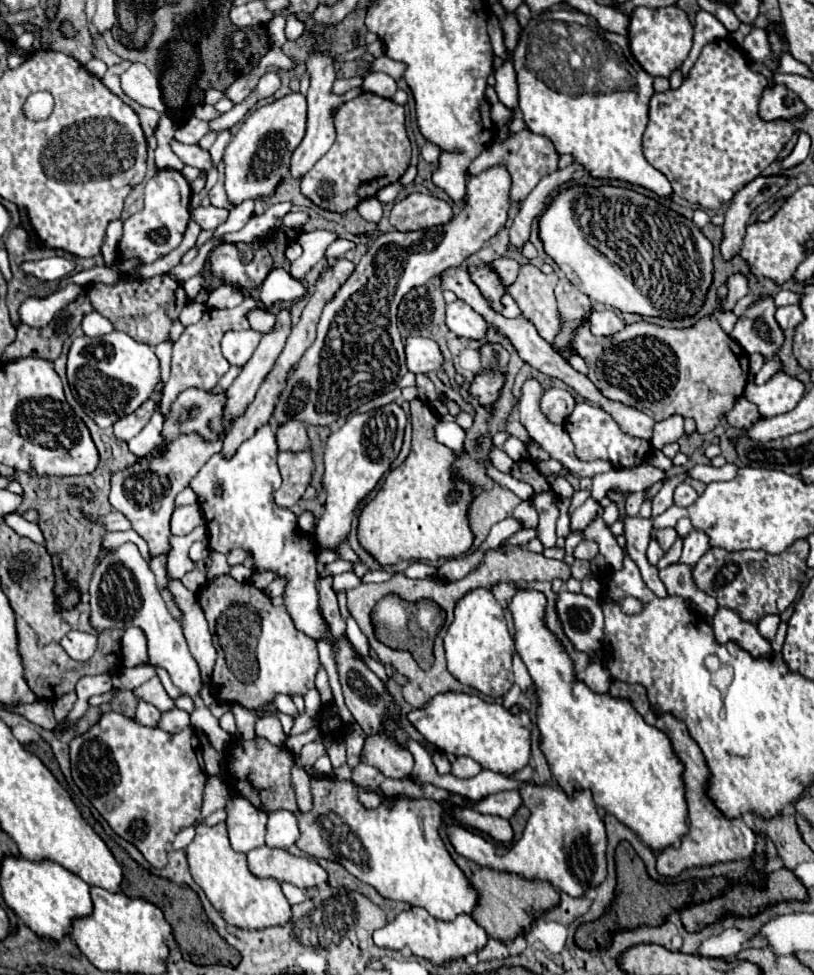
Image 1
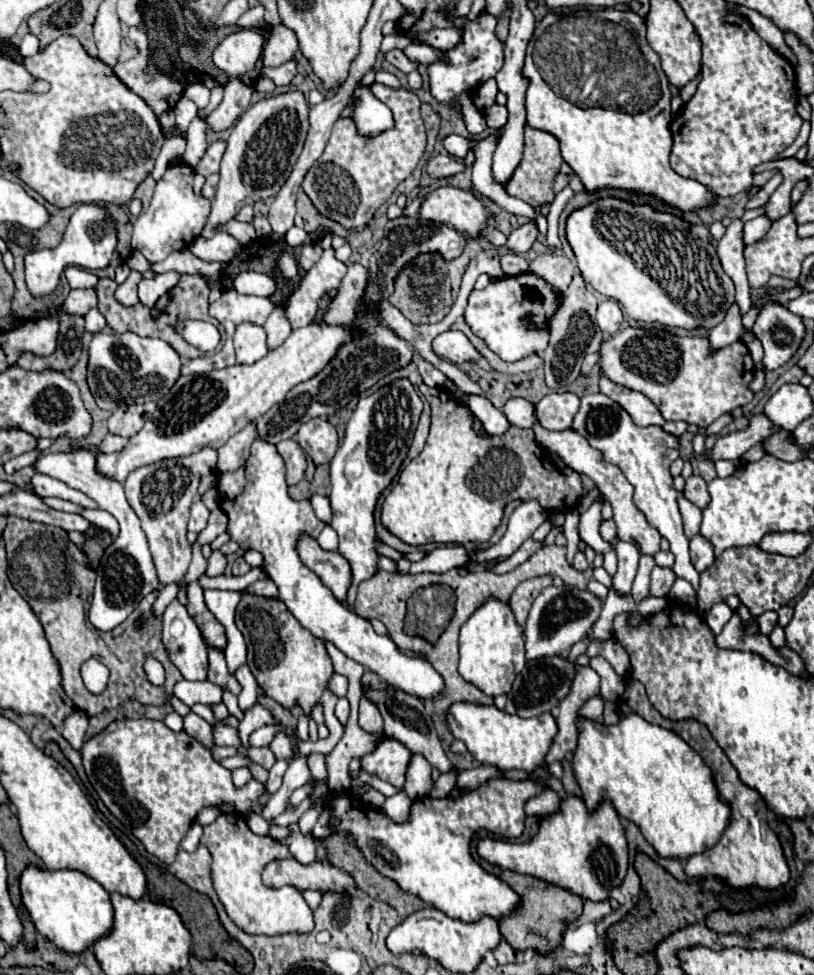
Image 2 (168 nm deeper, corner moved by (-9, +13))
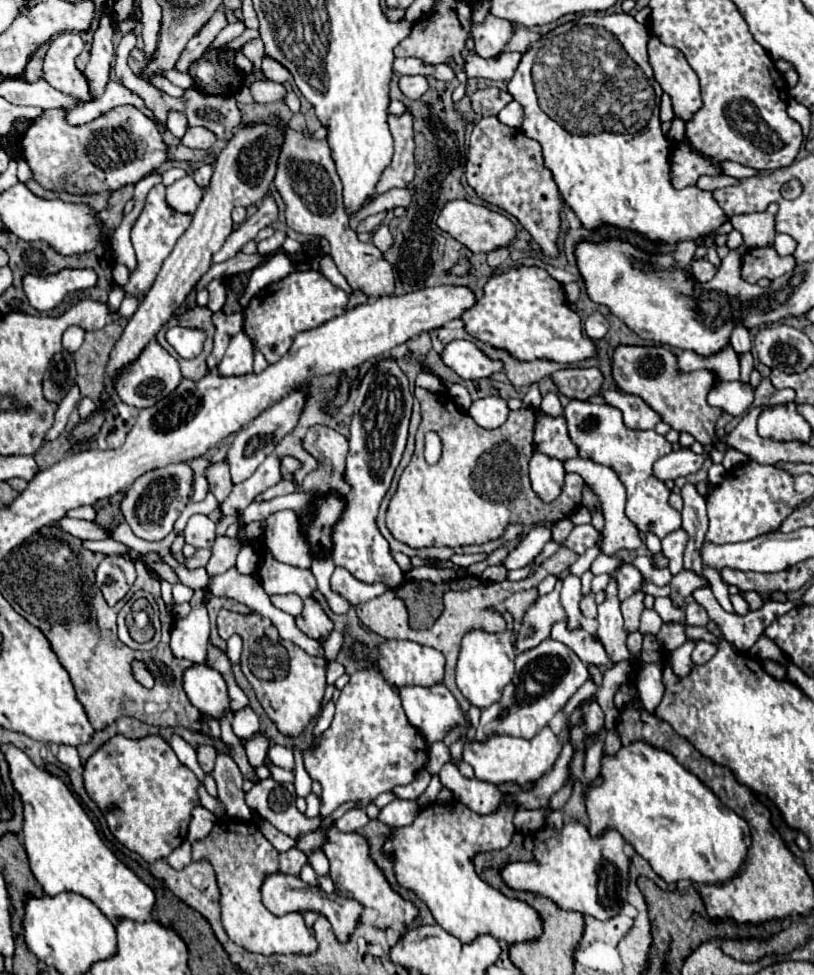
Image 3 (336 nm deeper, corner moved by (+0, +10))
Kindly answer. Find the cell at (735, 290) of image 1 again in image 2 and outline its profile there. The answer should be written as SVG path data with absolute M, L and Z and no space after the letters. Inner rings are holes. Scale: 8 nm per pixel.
M734 302L732 308L728 308L724 320L720 324L716 324L716 328L708 330L710 344L714 348L724 348L724 346L740 340L740 330L742 330L742 316L740 316L738 304Z

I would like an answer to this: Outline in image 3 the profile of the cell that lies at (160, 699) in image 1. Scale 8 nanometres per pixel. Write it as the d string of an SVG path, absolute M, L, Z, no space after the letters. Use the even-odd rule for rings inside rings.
M269 767L271 773L273 773L273 779L279 781L279 783L293 783L295 781L295 773L293 771L287 771L287 769L281 769L281 767Z

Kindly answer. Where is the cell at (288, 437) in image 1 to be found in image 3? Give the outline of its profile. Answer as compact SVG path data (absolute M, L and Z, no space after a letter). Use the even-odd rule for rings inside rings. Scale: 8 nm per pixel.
M315 425L303 443L305 449L321 461L321 467L305 477L303 491L307 495L317 495L321 491L333 489L339 495L347 495L347 491L351 491L351 485L343 479L345 457L349 451L347 437L325 425Z

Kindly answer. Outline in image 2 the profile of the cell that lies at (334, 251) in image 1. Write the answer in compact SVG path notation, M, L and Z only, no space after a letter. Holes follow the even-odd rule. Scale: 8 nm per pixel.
M334 248L324 250L322 258L302 278L300 286L286 300L286 316L292 328L308 326L318 310L318 300L340 286L346 266L334 256Z

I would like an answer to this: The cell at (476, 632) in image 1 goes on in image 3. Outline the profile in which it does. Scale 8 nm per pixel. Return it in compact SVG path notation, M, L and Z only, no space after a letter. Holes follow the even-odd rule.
M473 629L463 637L461 643L461 653L457 661L457 687L469 699L471 705L485 709L501 699L505 685L511 681L515 673L513 661L515 661L515 649L513 649L513 639L507 631L487 633L487 631Z

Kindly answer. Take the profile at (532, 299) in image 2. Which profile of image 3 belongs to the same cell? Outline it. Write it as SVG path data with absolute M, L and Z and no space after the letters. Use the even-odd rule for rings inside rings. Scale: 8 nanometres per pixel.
M515 267L487 281L483 297L463 315L465 329L475 339L509 351L519 361L551 359L557 363L579 363L597 359L597 345L583 337L579 315L569 307L565 291L543 267Z

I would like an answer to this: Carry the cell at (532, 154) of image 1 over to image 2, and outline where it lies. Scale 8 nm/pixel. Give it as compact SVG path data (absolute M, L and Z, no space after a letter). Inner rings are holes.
M526 128L526 142L524 142L524 158L520 162L520 166L516 168L514 176L510 178L510 182L506 184L506 192L510 196L516 196L524 202L528 202L530 206L538 206L544 202L552 202L552 180L558 174L562 164L562 156L560 156L560 142L556 140L556 136L552 136L550 132L544 130L536 130L536 128Z

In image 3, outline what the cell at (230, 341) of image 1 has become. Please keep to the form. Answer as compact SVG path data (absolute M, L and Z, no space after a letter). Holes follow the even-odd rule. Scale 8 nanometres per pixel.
M241 331L239 335L231 337L227 353L223 361L217 365L217 373L223 377L237 377L247 375L253 371L253 343Z

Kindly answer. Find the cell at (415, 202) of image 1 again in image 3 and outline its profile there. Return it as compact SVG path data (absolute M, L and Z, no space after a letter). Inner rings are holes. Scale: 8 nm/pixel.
M449 201L439 219L437 225L451 233L457 241L461 241L465 247L469 247L473 253L489 253L493 249L501 249L501 247L511 247L517 231L515 225L511 223L511 219L503 213L495 213L491 209L487 209L485 205L473 205L469 201Z

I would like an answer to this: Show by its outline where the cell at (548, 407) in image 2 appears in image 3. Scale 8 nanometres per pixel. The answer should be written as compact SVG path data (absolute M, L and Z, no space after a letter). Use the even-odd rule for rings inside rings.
M541 415L535 423L535 437L533 437L535 449L545 453L547 457L567 461L577 457L577 447L569 439L567 425L563 417L549 417Z

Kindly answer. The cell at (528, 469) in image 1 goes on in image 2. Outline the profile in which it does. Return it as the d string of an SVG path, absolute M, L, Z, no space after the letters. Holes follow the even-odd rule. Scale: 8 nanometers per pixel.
M426 384L420 386L420 392L430 402L432 408L432 426L430 436L426 440L424 450L410 460L410 464L400 472L398 482L386 496L382 504L382 526L398 536L402 542L412 546L424 546L428 542L436 544L482 544L494 534L496 526L502 520L504 506L516 498L530 500L536 498L546 512L568 512L576 508L578 498L582 492L580 474L572 472L570 476L562 474L550 460L550 454L540 448L534 440L532 430L522 430L510 426L510 430L502 436L480 438L472 430L470 412L460 406L446 388L428 388Z

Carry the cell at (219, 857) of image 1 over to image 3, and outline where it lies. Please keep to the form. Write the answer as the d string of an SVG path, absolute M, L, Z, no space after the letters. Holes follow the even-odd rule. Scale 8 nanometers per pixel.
M233 819L219 821L213 831L203 839L193 843L193 861L209 861L219 877L221 901L223 901L223 927L233 943L247 949L249 953L261 955L311 955L319 949L313 931L303 923L303 915L289 913L283 917L271 915L261 903L261 885L267 875L285 873L299 875L303 865L307 865L307 855L299 849L289 849L279 853L259 831L253 821L235 823Z

